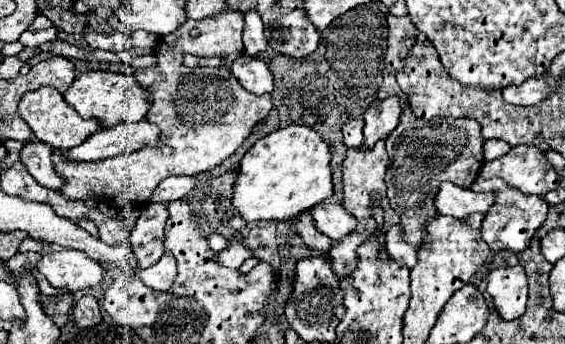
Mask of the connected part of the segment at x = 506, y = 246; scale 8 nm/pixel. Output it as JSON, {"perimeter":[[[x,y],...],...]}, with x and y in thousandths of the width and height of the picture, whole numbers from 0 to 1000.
{"perimeter":[[[846,517],[835,535],[835,552],[842,558],[871,558],[878,570],[878,587],[871,593],[871,605],[864,610],[850,680],[853,698],[864,709],[867,727],[885,733],[885,727],[906,727],[906,733],[924,733],[927,721],[935,721],[942,686],[949,680],[949,669],[963,651],[966,640],[966,616],[970,616],[970,593],[956,576],[956,570],[935,570],[924,564],[917,547],[899,541],[892,523],[885,517],[867,517],[867,523],[853,523]]]}

